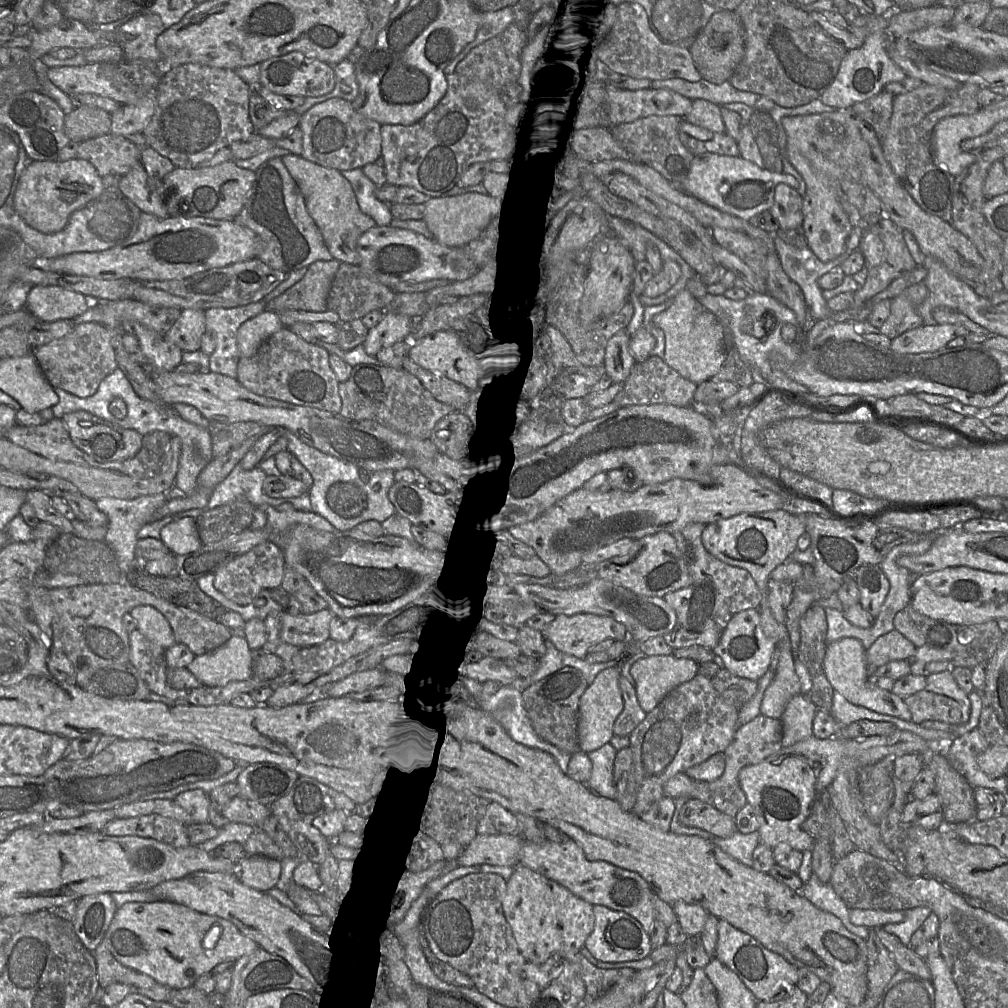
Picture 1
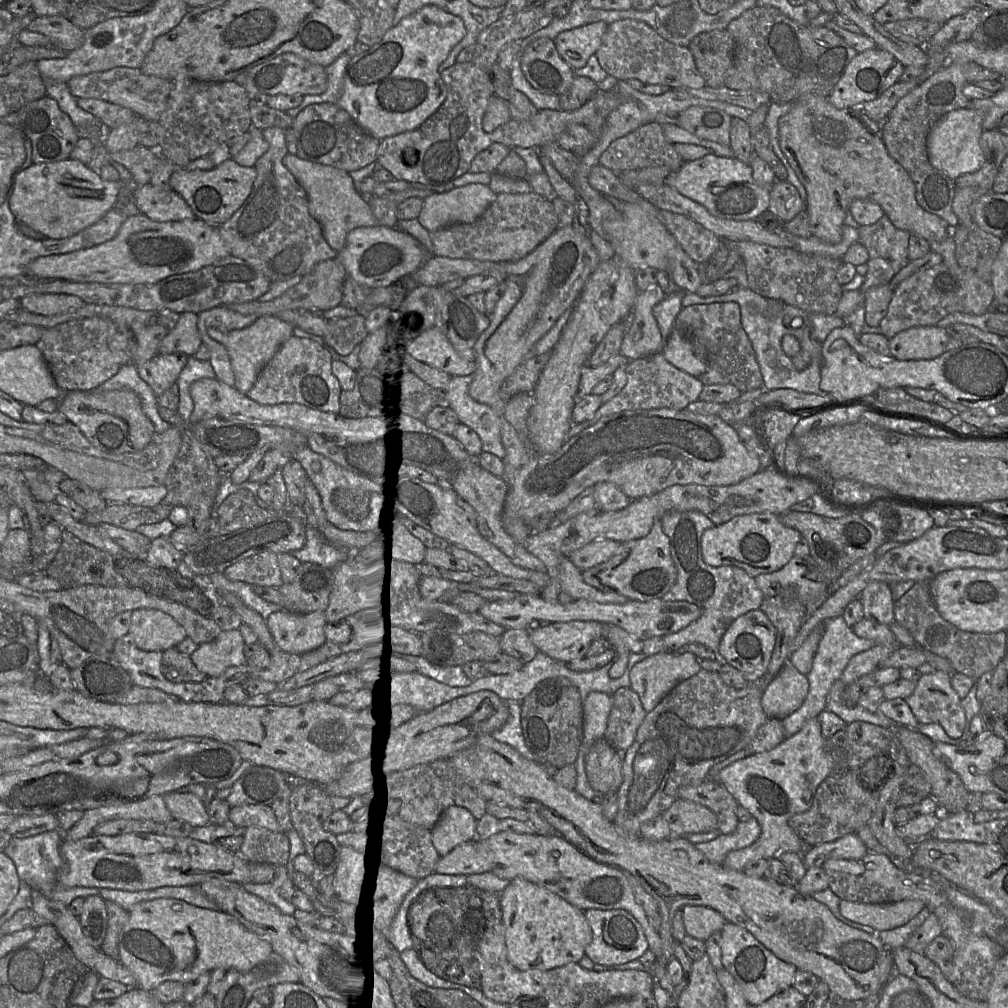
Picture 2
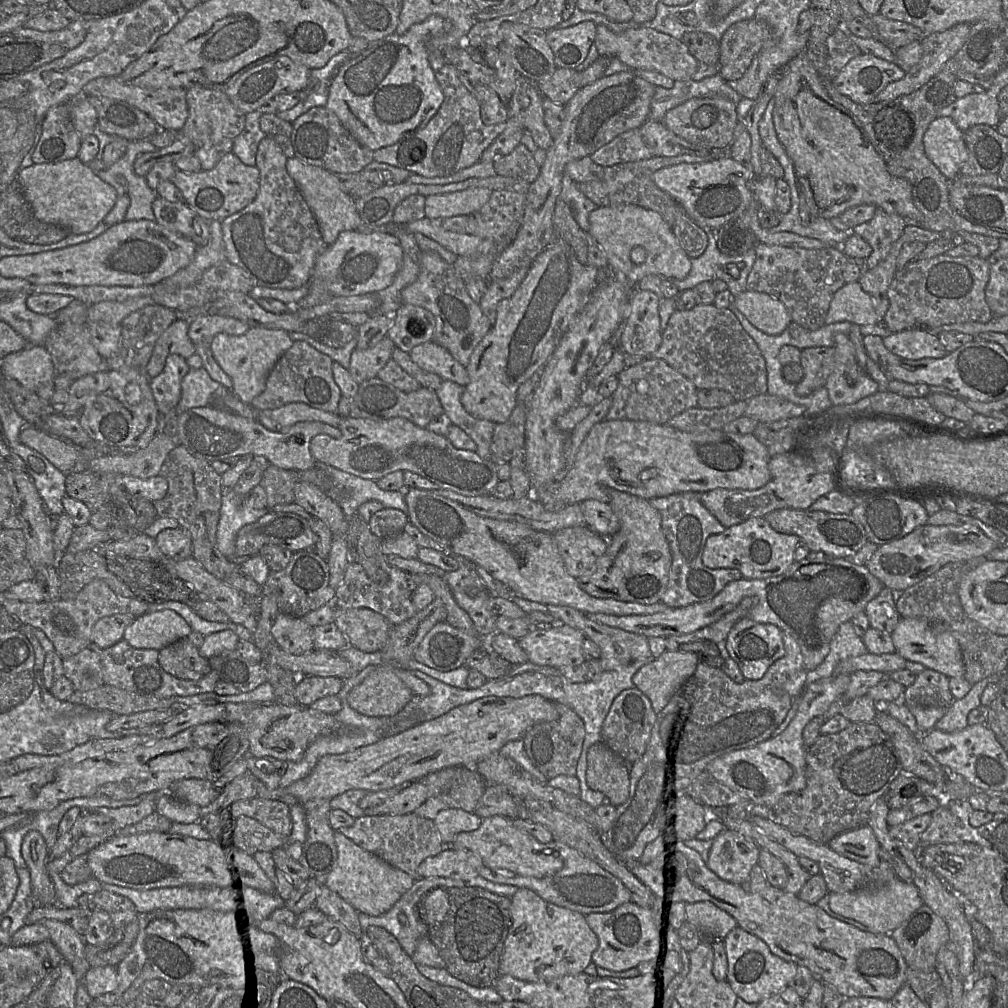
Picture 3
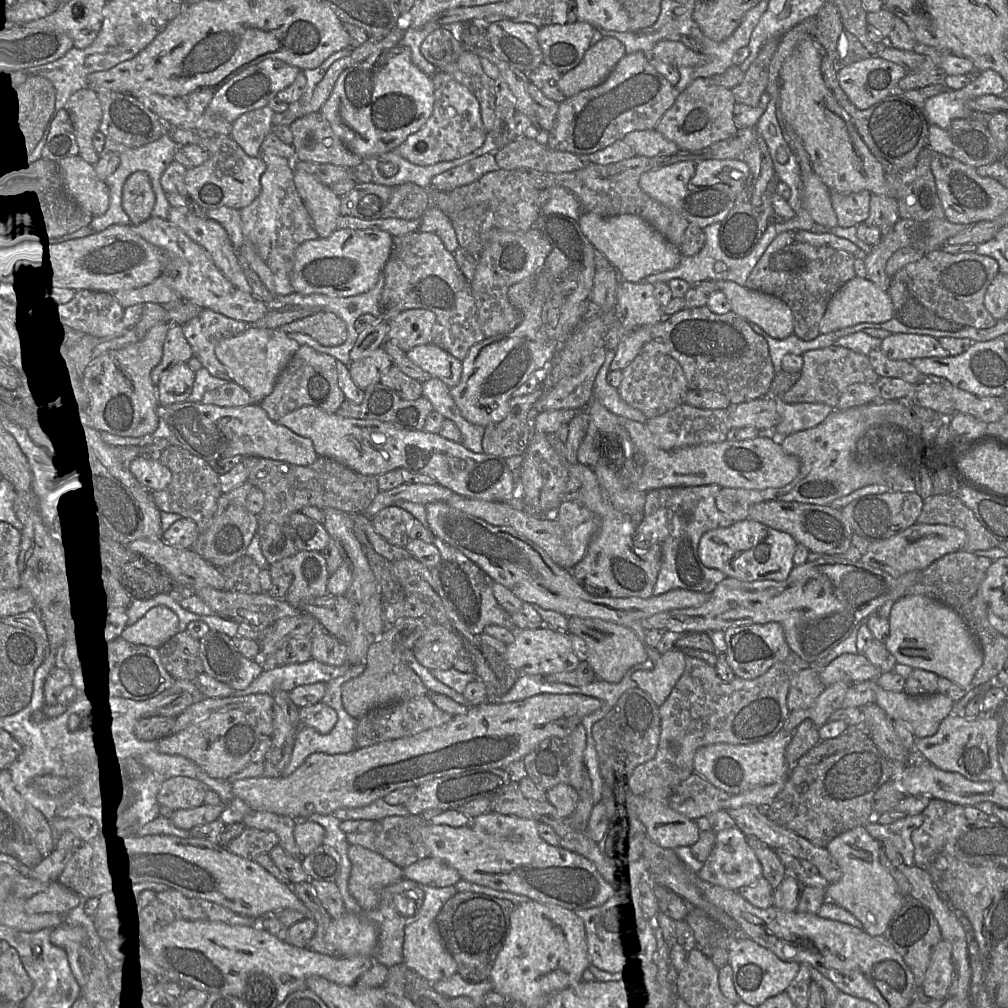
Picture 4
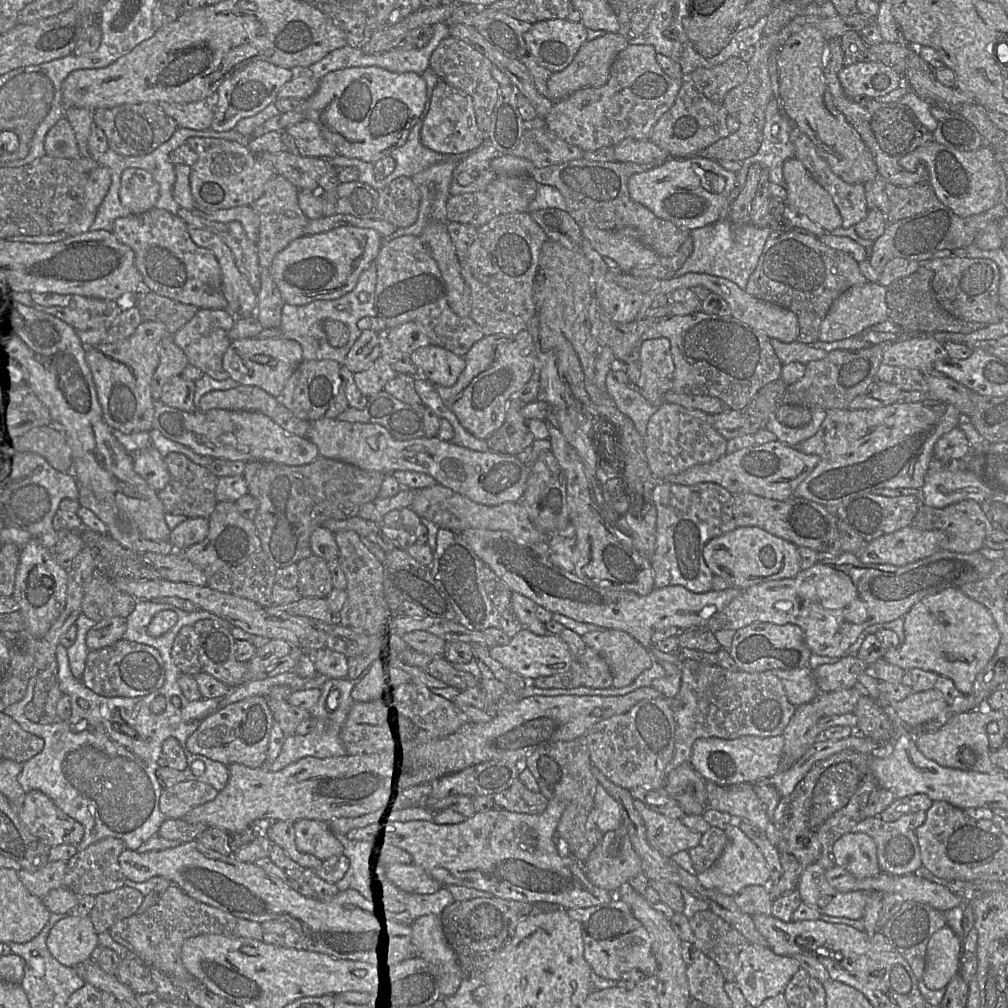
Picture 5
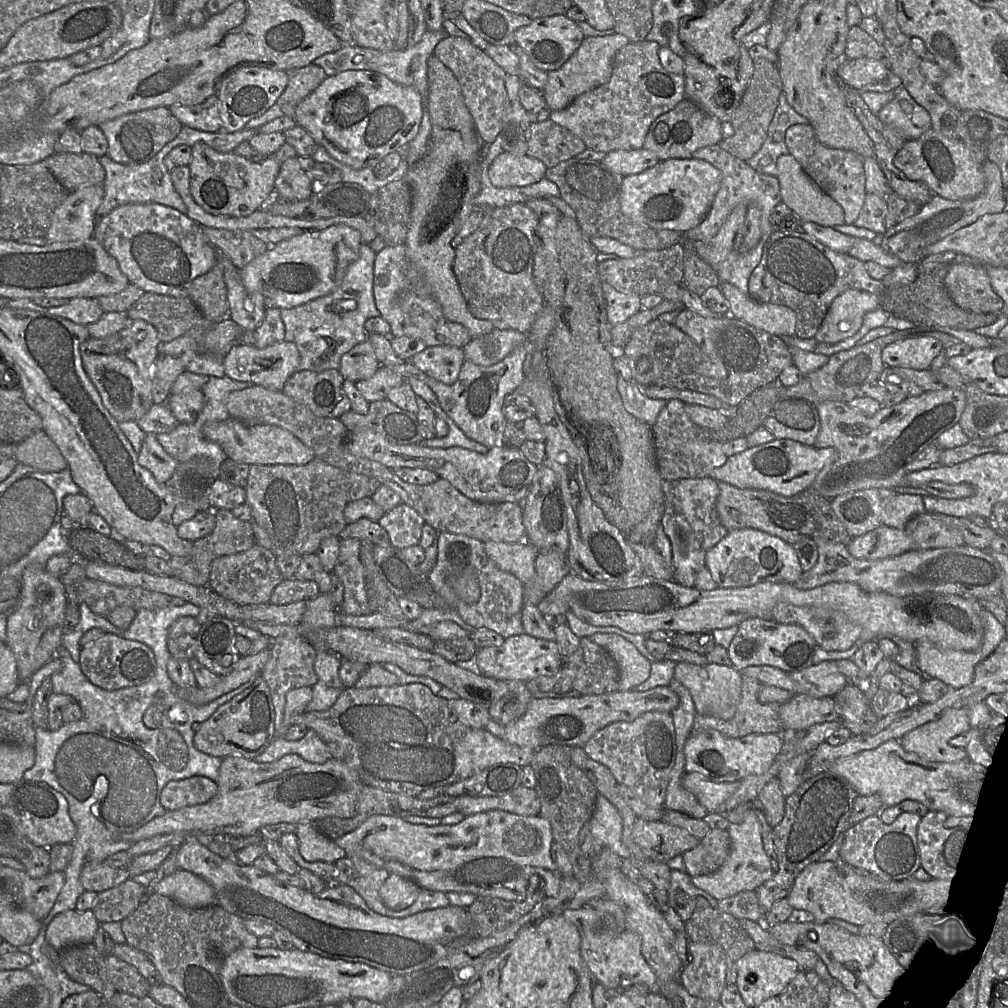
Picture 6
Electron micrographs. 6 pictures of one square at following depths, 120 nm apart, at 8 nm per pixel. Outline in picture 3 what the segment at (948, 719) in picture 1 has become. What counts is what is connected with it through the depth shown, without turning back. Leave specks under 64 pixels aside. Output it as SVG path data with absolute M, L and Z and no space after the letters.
M925 669L912 685L905 688L901 701L908 707L949 707L954 697L949 688L949 677Z

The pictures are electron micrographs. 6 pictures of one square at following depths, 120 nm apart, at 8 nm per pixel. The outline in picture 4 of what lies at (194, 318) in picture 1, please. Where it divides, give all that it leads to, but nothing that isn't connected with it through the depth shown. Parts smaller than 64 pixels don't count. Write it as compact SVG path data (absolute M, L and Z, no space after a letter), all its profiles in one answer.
M175 325L167 332L161 361L151 371L151 382L157 387L161 374L170 366L186 363L193 356L191 346L183 333L183 326Z

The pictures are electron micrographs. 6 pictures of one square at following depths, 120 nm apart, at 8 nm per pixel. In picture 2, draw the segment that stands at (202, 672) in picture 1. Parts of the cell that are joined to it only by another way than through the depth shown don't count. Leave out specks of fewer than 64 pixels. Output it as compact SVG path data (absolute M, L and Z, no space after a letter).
M238 629L221 631L214 640L198 645L191 660L207 677L216 677L229 667L246 664L244 645Z

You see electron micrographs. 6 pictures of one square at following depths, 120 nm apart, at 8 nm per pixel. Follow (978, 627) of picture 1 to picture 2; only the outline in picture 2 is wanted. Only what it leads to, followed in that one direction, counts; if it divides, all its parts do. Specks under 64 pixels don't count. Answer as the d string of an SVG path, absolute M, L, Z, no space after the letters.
M930 580L918 581L903 596L894 602L894 619L914 638L917 646L923 650L928 650L947 659L954 672L965 674L976 680L984 673L994 671L1000 661L1006 655L1006 631L993 633L975 633L958 629L953 624L944 620L936 609L935 603L930 593Z

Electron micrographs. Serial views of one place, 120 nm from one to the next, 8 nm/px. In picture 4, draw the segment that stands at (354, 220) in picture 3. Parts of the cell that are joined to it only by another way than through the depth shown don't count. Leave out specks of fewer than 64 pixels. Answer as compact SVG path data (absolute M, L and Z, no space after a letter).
M294 169L294 183L318 236L329 237L338 229L337 219L341 215L340 197L314 175L302 170Z

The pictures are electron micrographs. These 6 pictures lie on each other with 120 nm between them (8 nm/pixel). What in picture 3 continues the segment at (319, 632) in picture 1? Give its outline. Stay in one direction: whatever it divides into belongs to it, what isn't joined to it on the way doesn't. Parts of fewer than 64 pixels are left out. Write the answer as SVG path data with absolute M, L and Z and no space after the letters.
M280 612L272 626L272 635L284 651L300 655L314 649L314 628L302 617L294 617Z

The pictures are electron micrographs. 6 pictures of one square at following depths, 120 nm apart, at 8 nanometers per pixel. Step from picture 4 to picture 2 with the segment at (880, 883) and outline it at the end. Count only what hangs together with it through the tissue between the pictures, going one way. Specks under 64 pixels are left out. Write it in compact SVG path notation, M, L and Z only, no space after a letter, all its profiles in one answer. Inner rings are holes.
M856 833L845 835L835 841L818 844L813 847L807 848L803 853L803 857L808 859L808 862L815 864L816 867L822 867L823 863L829 859L845 859L845 860L859 860L868 853L868 849L863 841L857 836ZM914 899L885 904L841 900L839 904L839 910L843 917L870 926L876 932L903 926L924 908L926 908L924 902Z

